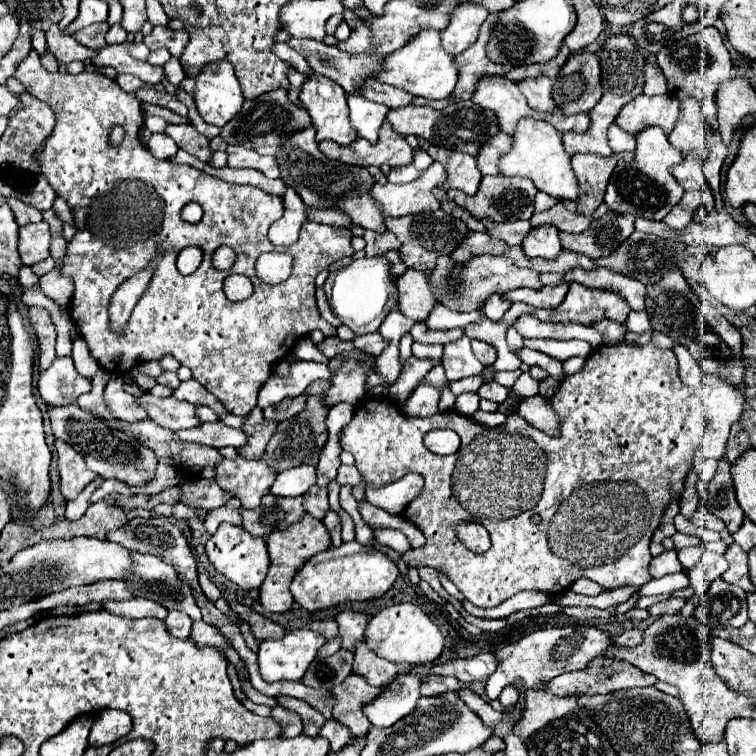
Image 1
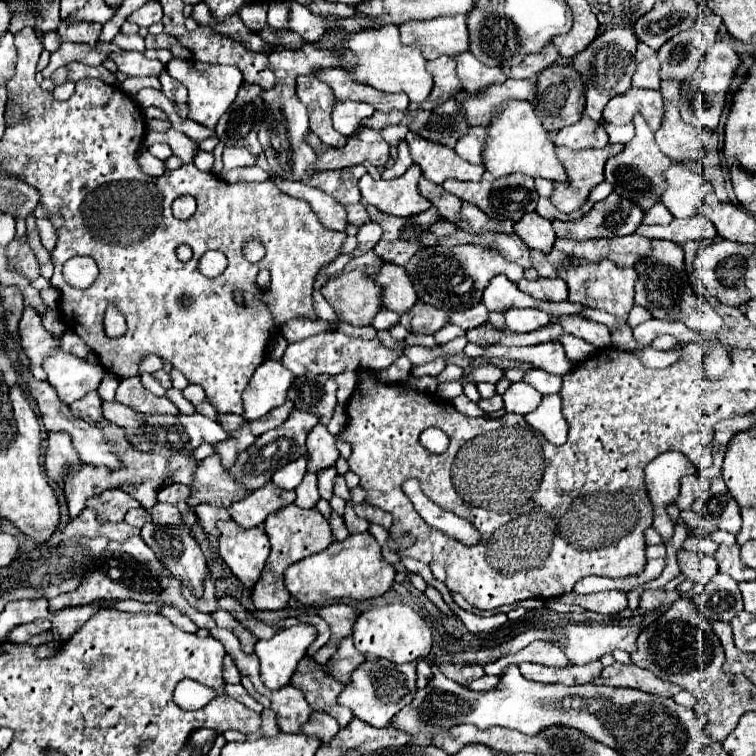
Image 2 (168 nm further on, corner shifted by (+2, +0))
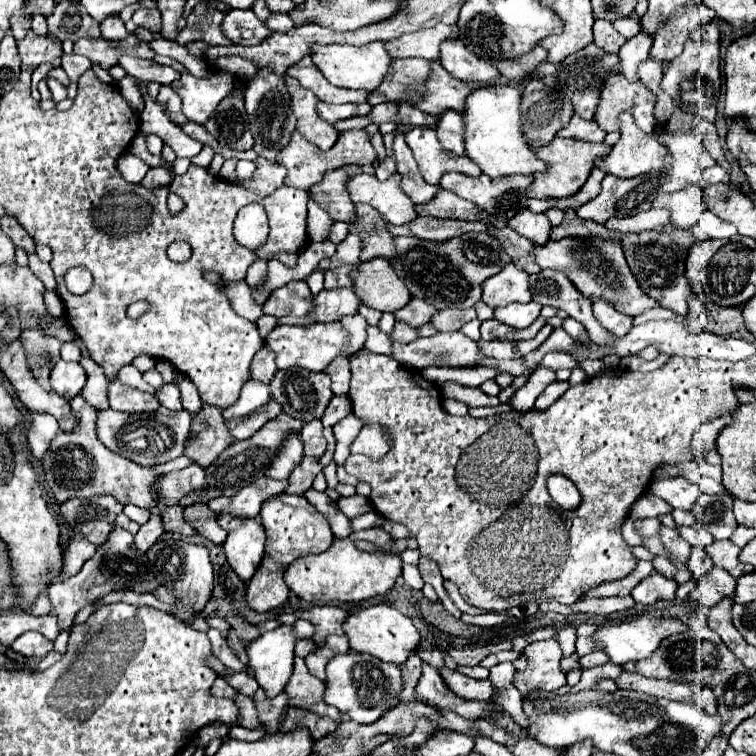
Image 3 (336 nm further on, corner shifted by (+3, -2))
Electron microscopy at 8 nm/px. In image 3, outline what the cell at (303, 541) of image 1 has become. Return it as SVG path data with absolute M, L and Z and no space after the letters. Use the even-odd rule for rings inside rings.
M285 492L271 496L261 506L259 516L261 516L261 524L265 526L265 532L267 532L267 542L265 542L263 560L261 560L255 576L247 582L245 600L253 610L267 612L267 610L273 610L273 608L285 604L285 600L289 598L289 588L283 582L285 568L301 556L325 552L333 542L333 534L331 534L331 528L329 528L329 522L325 520L325 516L319 514L307 502L305 496L293 496L293 494L285 494Z

